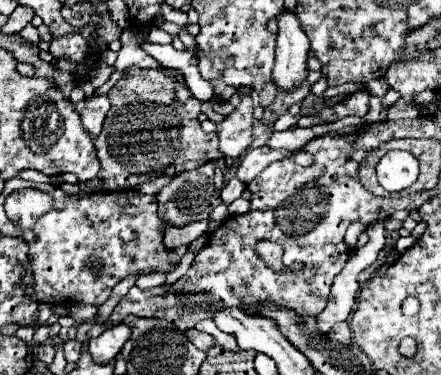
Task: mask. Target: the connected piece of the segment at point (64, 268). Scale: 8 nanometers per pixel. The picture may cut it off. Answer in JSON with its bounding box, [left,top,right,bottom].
[22,184,176,306]

